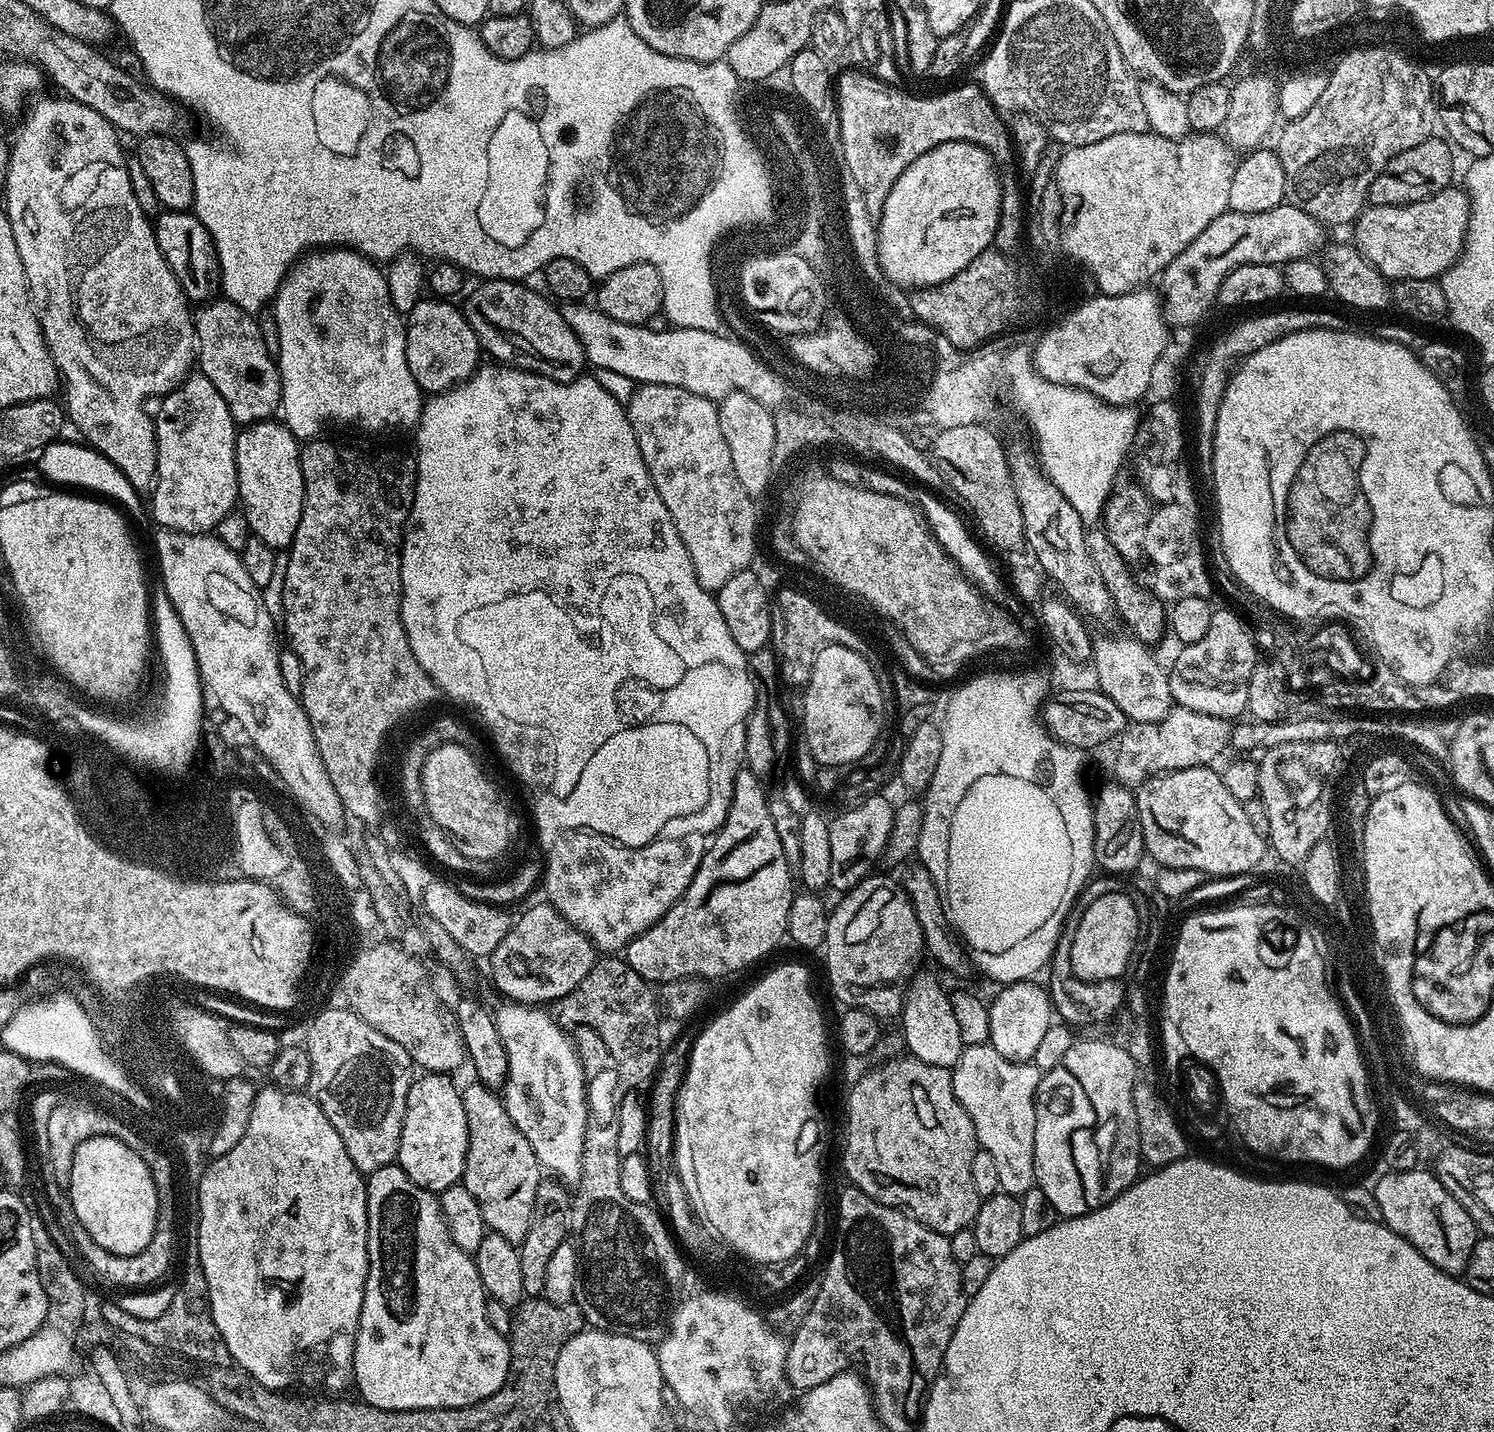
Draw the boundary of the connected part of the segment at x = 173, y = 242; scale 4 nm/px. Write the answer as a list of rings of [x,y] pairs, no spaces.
[[[161,211],[155,217],[158,250],[166,258],[174,278],[178,278],[180,289],[192,302],[207,302],[217,295],[220,288],[220,263],[216,257],[216,247],[202,222],[191,211]]]

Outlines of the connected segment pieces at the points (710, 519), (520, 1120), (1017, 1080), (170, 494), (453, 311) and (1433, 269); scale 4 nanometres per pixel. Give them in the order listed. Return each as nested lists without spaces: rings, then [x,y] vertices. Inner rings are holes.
[[[641,384],[635,389],[631,399],[627,401],[626,411],[630,426],[634,430],[634,438],[638,438],[638,446],[642,450],[642,458],[646,462],[648,473],[652,475],[654,486],[658,490],[662,502],[666,502],[666,510],[670,510],[670,518],[674,522],[674,526],[678,530],[686,550],[690,554],[690,562],[694,566],[694,574],[698,578],[700,585],[707,592],[715,594],[720,591],[722,586],[726,586],[726,582],[730,582],[730,578],[734,578],[734,574],[745,571],[758,554],[758,548],[756,548],[756,508],[752,505],[755,503],[753,497],[749,496],[746,489],[742,486],[742,482],[738,482],[738,474],[734,474],[734,462],[730,462],[730,446],[726,446],[726,438],[722,438],[722,426],[718,422],[720,409],[713,401],[702,398],[698,394],[690,394],[690,390],[682,390],[678,386]]]
[[[515,1002],[495,1005],[494,1015],[502,1046],[506,1048],[508,1080],[502,1099],[510,1122],[526,1134],[541,1169],[548,1168],[565,1186],[575,1186],[582,1174],[582,1152],[588,1117],[588,1081],[572,1037],[543,1007]]]
[[[986,1043],[964,1046],[950,1071],[954,1094],[966,1114],[970,1114],[970,1122],[974,1122],[977,1145],[990,1154],[998,1166],[999,1191],[1006,1196],[1024,1196],[1036,1187],[1034,1130],[1040,1069],[1031,1062],[1010,1062]]]
[[[202,374],[185,376],[182,383],[163,397],[159,404],[160,409],[154,412],[154,423],[156,425],[156,483],[152,485],[150,493],[150,499],[152,499],[152,506],[150,502],[150,516],[152,514],[160,528],[169,528],[180,532],[211,533],[216,524],[222,522],[224,515],[233,511],[238,504],[238,489],[236,486],[236,434],[238,425],[233,420],[226,402],[222,402],[222,394],[218,394],[218,390],[214,390],[214,382],[210,382],[210,378],[206,378]]]
[[[422,298],[412,312],[407,313],[406,362],[421,393],[449,392],[469,380],[481,363],[482,349],[478,338],[463,311],[454,305],[439,298]]]
[[[1449,186],[1413,204],[1373,204],[1356,217],[1355,228],[1355,248],[1389,281],[1435,280],[1463,253],[1468,239],[1468,193],[1463,187]]]

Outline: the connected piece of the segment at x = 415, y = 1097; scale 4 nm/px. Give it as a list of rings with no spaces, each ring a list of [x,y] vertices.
[[[428,1072],[413,1079],[410,1094],[406,1094],[402,1138],[395,1158],[410,1182],[418,1182],[418,1186],[437,1194],[461,1183],[466,1166],[466,1106],[462,1106],[461,1089],[452,1085],[452,1078],[442,1072]]]

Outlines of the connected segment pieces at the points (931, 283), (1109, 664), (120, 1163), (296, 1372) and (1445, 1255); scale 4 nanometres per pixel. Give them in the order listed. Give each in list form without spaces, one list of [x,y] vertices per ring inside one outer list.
[[[950,141],[942,142],[938,146],[926,150],[926,154],[922,154],[922,158],[914,158],[914,162],[910,162],[910,166],[906,166],[906,170],[902,170],[902,174],[898,174],[890,194],[886,194],[886,202],[882,206],[878,217],[878,223],[876,224],[876,257],[880,263],[881,270],[885,274],[885,278],[894,284],[899,284],[905,290],[912,290],[917,286],[921,289],[934,288],[948,279],[954,278],[960,271],[966,270],[974,258],[982,254],[986,249],[993,247],[996,227],[999,222],[1000,202],[1000,172],[998,171],[998,164],[985,148],[970,142]]]
[[[1131,635],[1124,636],[1096,636],[1092,641],[1091,661],[1096,665],[1098,674],[1099,691],[1105,692],[1122,710],[1122,714],[1127,716],[1132,724],[1145,724],[1146,722],[1158,722],[1166,718],[1166,714],[1172,711],[1174,701],[1170,694],[1170,682],[1165,665],[1160,665],[1154,657],[1151,656],[1149,645],[1144,641],[1133,638]]]
[[[109,1136],[90,1138],[78,1146],[67,1176],[72,1213],[102,1250],[123,1256],[146,1250],[146,1242],[150,1242],[156,1229],[159,1202],[152,1170],[133,1148]]]
[[[275,1086],[261,1087],[256,1093],[254,1110],[250,1110],[250,1126],[242,1134],[242,1142],[230,1150],[230,1154],[217,1156],[208,1164],[201,1178],[199,1192],[198,1247],[201,1254],[206,1282],[211,1284],[212,1298],[209,1308],[216,1309],[218,1334],[226,1342],[233,1361],[249,1372],[262,1386],[277,1390],[292,1390],[295,1384],[305,1384],[308,1390],[325,1388],[325,1393],[340,1394],[344,1387],[353,1383],[352,1363],[358,1334],[358,1322],[362,1314],[362,1298],[368,1277],[368,1185],[365,1173],[350,1162],[338,1130],[330,1126],[330,1118],[304,1092],[287,1092]]]
[[[1420,1171],[1388,1173],[1375,1181],[1381,1221],[1391,1232],[1397,1232],[1403,1240],[1410,1242],[1410,1246],[1438,1270],[1459,1277],[1468,1271],[1470,1254],[1478,1239],[1476,1223],[1431,1171]]]

